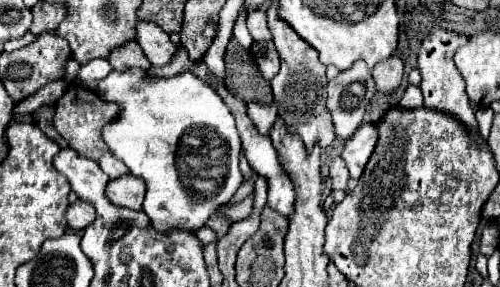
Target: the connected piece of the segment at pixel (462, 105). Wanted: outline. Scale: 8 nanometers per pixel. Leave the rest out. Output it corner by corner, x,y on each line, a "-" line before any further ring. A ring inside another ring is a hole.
432,27
432,31
428,31
428,37
420,39
420,51
418,51
418,69
422,73
422,83
420,89
424,93
424,105
428,105
430,109
440,109
446,113
456,115
464,125
472,127
476,125
474,119
474,111
470,109
470,101
468,95
464,91
464,79
458,73
456,65
454,65
454,53
460,45
464,45
468,41
466,35
442,29
442,27

